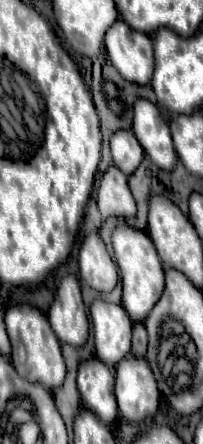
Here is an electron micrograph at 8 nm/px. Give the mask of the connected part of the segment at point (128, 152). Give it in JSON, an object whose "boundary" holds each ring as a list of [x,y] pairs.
{"boundary":[[[116,131],[110,141],[110,151],[114,167],[118,167],[126,177],[130,177],[144,159],[144,151],[132,131]]]}

